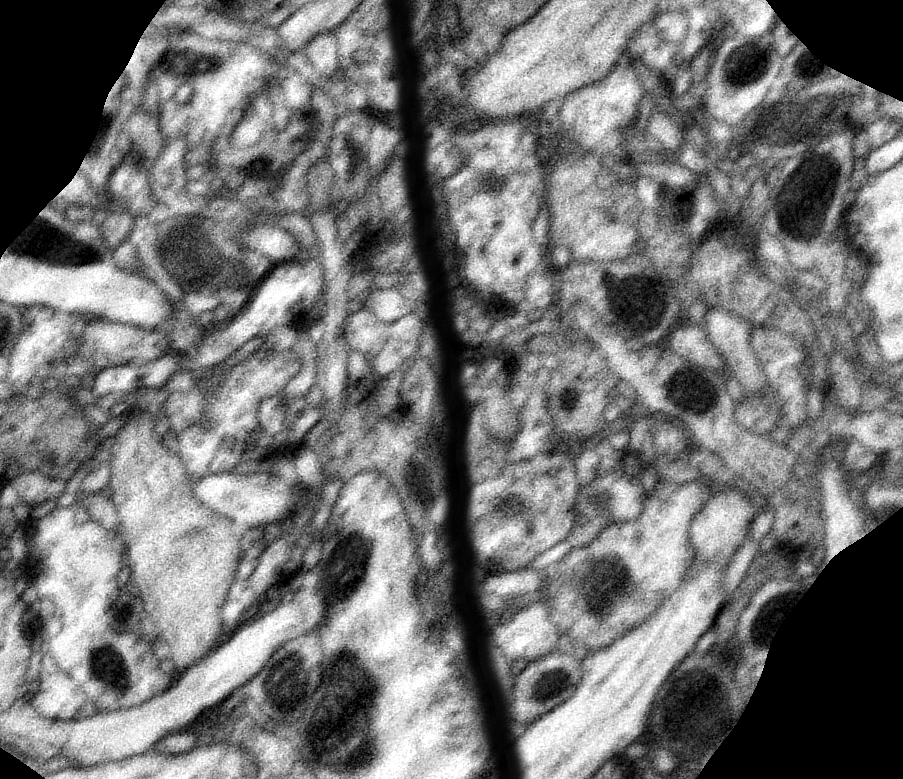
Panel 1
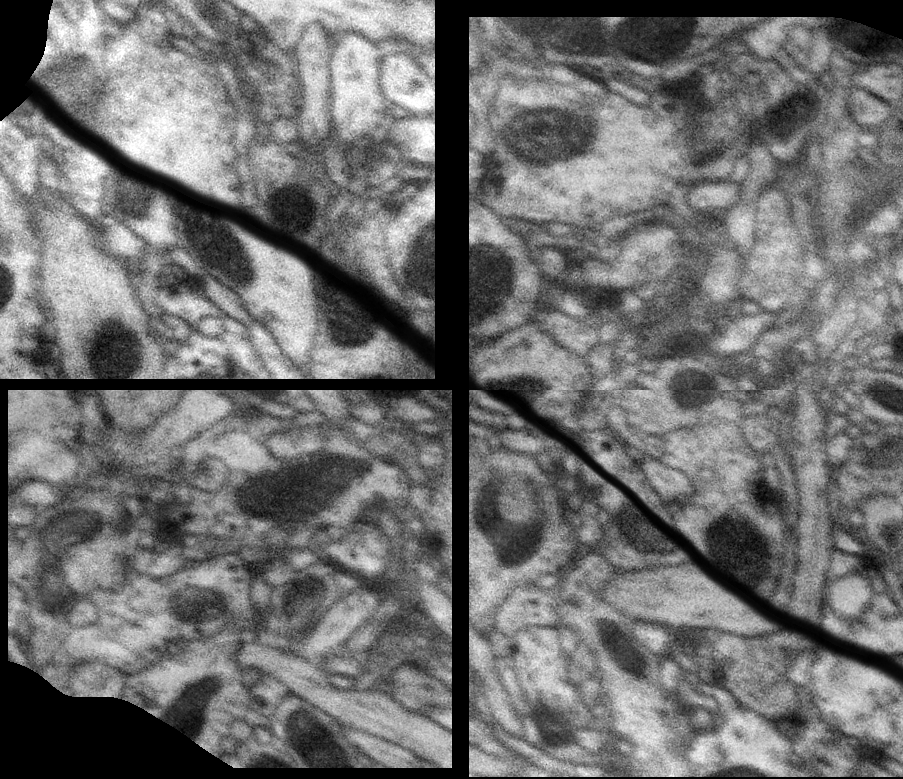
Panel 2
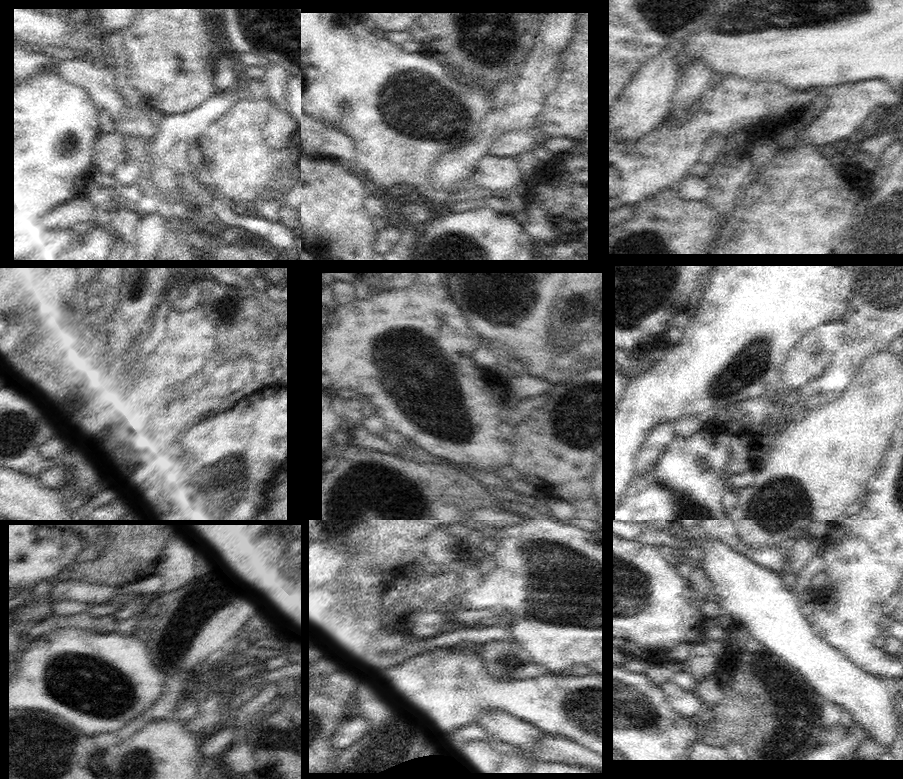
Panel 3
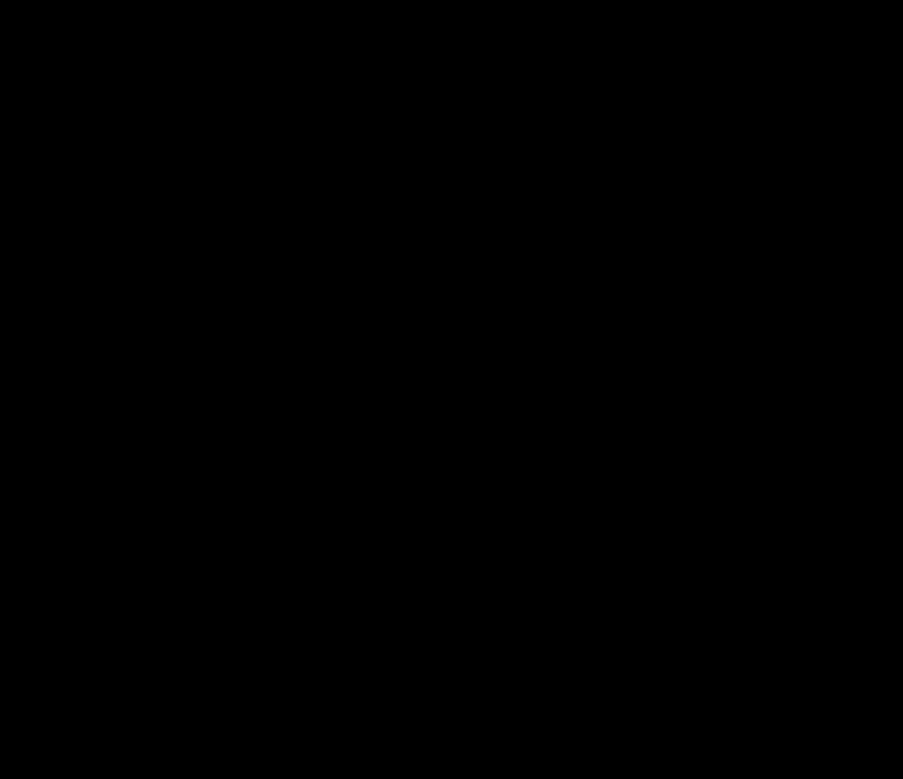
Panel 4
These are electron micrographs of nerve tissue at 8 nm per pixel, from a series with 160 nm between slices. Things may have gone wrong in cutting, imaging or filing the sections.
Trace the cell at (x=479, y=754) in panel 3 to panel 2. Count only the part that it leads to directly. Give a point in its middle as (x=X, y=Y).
(x=267, y=696)

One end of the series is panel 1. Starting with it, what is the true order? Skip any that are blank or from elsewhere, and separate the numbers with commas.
1, 2, 3

